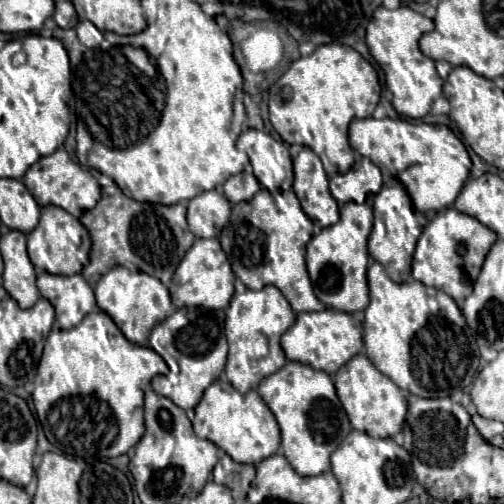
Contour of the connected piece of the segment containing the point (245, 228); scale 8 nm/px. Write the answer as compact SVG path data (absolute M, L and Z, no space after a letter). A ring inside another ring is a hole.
M262 188L248 204L236 204L232 218L220 232L222 250L228 254L236 278L250 288L276 286L294 308L294 312L322 310L306 270L306 242L312 238L312 220L302 212L295 192L269 192ZM270 230L270 234L268 234Z

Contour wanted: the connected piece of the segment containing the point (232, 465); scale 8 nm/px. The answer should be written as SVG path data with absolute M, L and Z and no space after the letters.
M228 454L220 458L224 472L226 472L226 486L234 492L236 500L244 500L250 488L250 482L254 480L254 466L252 464L238 464Z

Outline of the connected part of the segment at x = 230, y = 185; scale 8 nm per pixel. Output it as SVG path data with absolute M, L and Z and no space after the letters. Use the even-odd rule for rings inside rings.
M244 170L240 174L230 176L224 182L222 190L224 190L224 196L232 204L236 204L236 202L242 202L242 200L250 200L260 190L260 182L256 180L256 176L250 170Z

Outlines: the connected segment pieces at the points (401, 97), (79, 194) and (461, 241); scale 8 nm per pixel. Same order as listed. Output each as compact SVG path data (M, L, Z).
M378 6L366 26L366 44L374 60L382 66L386 74L386 86L392 92L392 106L404 118L422 118L430 112L432 102L442 96L442 78L434 68L434 60L424 56L418 48L418 40L424 32L434 30L434 22L424 14L400 6L388 10Z
M64 148L56 150L50 156L42 156L36 164L32 164L28 168L28 172L24 174L22 182L26 184L26 188L30 188L30 194L34 196L34 200L38 200L40 206L54 204L54 206L64 208L66 212L70 212L76 218L82 212L92 210L101 197L100 184L96 182L96 178L88 170L84 170L82 166L72 162Z
M454 207L443 209L432 222L426 224L418 238L412 262L412 276L418 282L438 288L456 302L460 302L470 296L484 258L496 240L496 232L492 232L484 224L478 224L478 220L474 220L472 216L466 216Z

